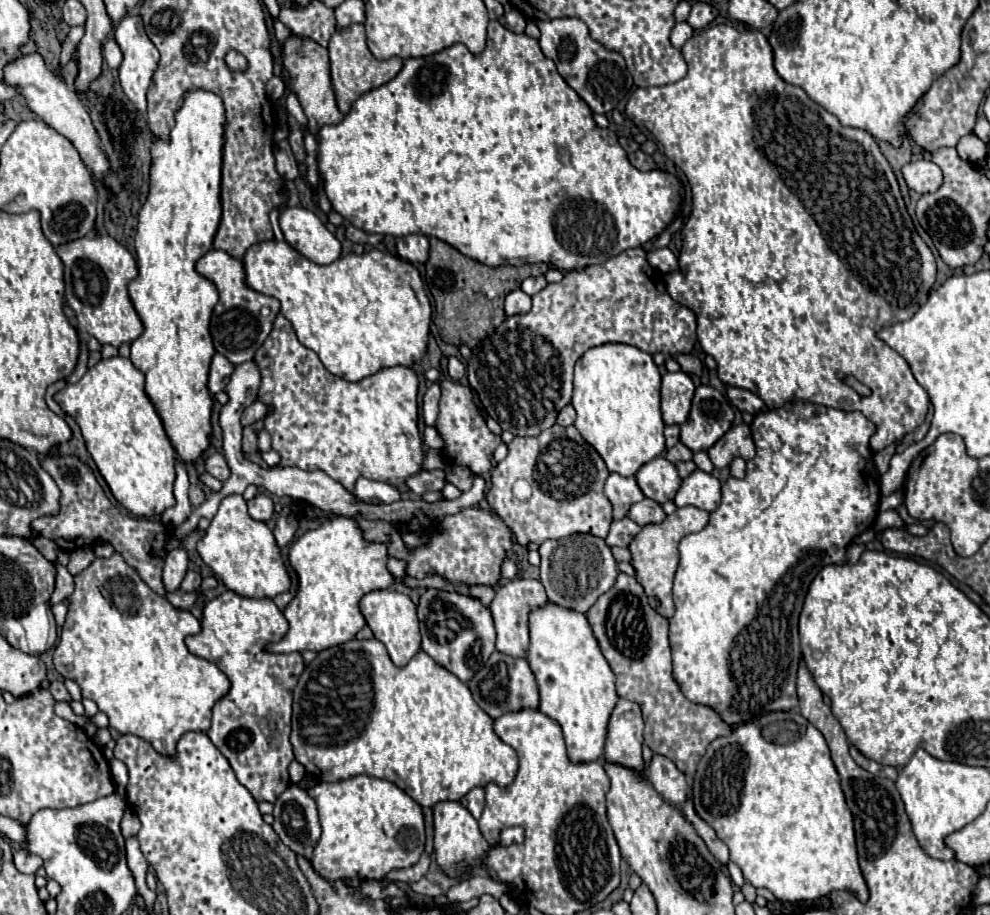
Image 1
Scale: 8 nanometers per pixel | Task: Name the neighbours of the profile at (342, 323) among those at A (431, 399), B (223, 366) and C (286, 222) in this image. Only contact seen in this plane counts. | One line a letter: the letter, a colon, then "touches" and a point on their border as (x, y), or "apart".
A: apart
B: apart
C: touches (310, 259)

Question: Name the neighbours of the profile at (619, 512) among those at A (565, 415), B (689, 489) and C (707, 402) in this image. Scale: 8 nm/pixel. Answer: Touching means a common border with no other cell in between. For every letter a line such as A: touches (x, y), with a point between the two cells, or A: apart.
A: apart
B: apart
C: apart

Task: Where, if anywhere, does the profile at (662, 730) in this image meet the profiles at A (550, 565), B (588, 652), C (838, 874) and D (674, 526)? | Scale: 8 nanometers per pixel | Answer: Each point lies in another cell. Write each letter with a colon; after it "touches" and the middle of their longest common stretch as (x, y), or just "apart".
A: touches (603, 593)
B: touches (603, 654)
C: touches (707, 748)
D: touches (647, 600)

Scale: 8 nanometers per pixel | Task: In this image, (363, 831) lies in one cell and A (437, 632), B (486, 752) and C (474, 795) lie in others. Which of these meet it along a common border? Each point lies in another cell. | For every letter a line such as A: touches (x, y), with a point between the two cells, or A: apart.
A: apart
B: touches (381, 779)
C: apart

